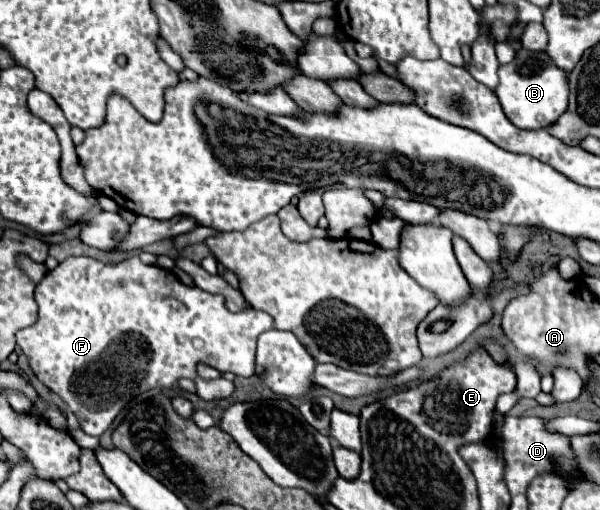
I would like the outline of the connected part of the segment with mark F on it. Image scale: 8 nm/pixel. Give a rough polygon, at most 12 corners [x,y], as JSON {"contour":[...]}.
{"contour":[[70,256],[16,332],[100,436],[208,364],[254,374],[254,308],[138,256]]}

